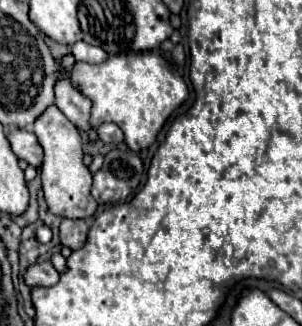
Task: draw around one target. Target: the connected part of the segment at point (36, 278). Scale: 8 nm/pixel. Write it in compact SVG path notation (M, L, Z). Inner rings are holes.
M51 260L33 264L25 274L25 284L31 288L33 286L53 286L57 282L59 282L59 272L53 268Z

